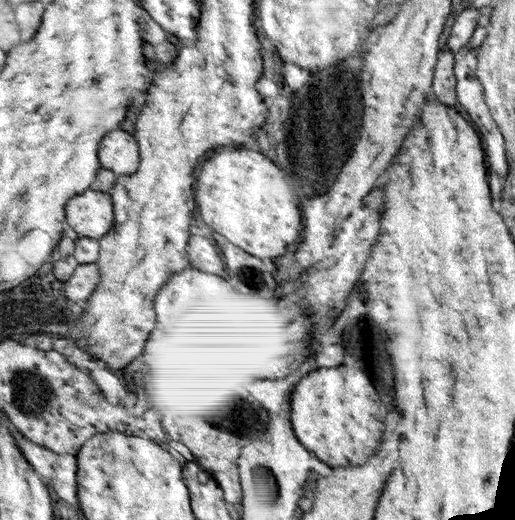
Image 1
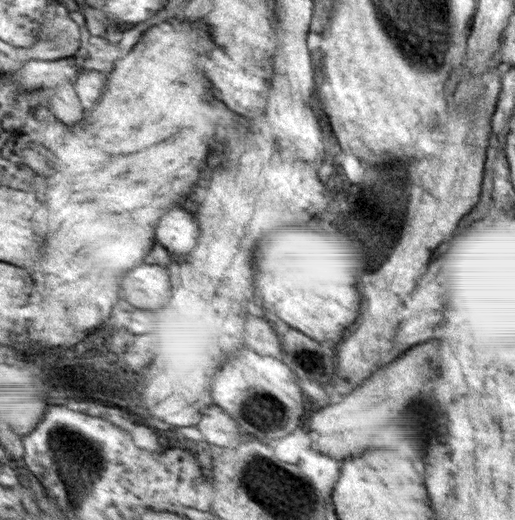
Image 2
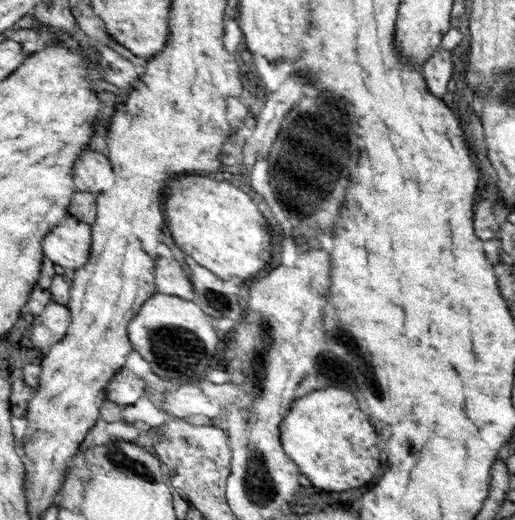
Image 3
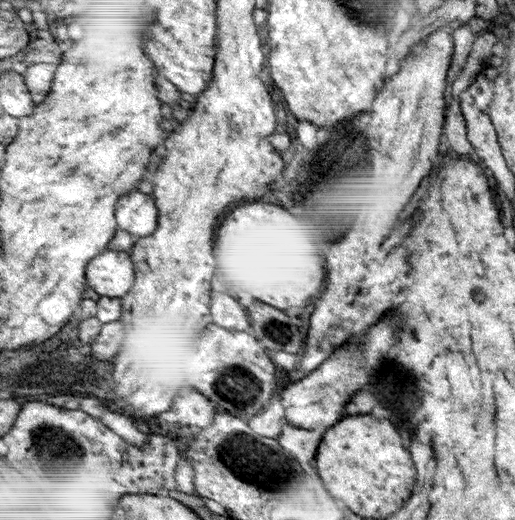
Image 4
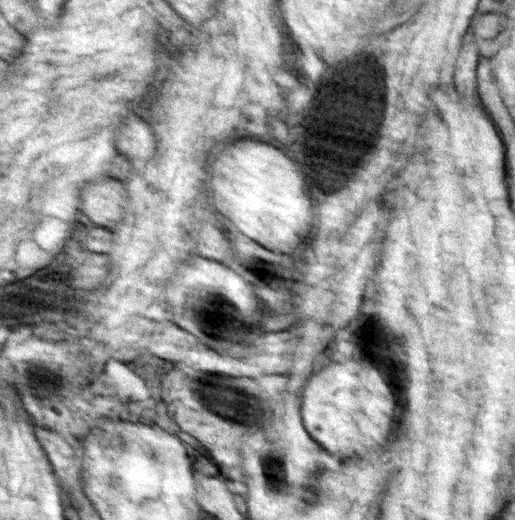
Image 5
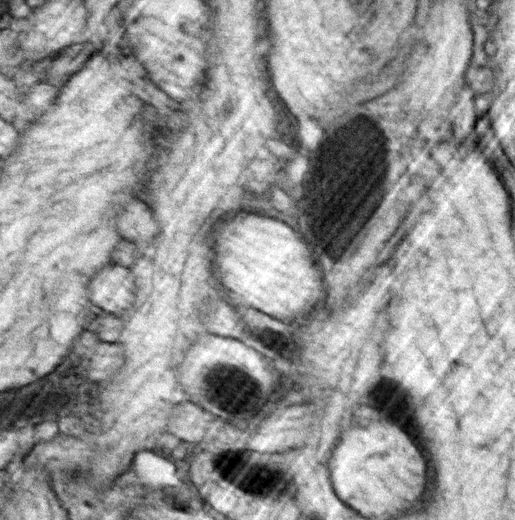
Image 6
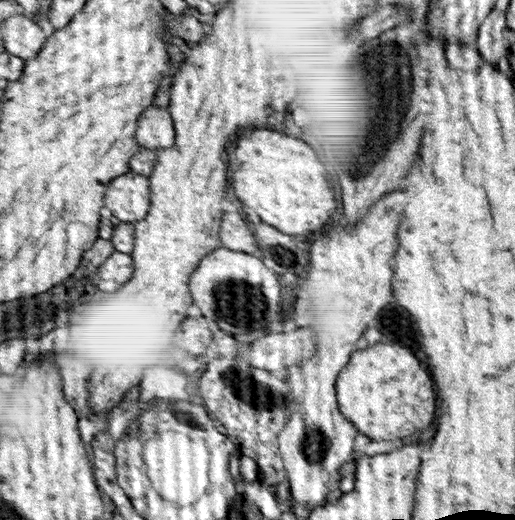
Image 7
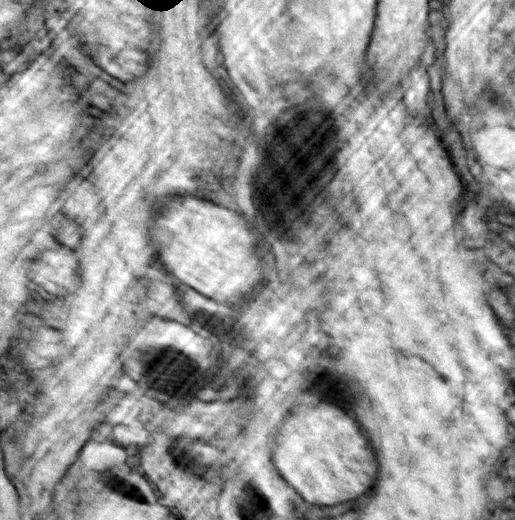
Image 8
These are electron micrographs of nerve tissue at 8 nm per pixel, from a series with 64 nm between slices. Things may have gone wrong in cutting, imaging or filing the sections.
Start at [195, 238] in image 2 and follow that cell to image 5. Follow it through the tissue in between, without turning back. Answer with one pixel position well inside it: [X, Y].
[137, 140]

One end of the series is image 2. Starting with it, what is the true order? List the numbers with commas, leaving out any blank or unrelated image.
2, 4, 1, 5, 6, 7, 8, 3

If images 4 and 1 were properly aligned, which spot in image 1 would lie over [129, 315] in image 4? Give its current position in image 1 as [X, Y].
[112, 259]

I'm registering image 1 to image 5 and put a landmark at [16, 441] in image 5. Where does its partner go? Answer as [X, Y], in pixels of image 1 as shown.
[4, 453]

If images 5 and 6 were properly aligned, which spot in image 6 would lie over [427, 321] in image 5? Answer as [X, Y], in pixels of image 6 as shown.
[451, 379]

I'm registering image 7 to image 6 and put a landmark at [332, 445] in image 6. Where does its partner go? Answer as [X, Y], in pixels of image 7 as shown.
[344, 369]

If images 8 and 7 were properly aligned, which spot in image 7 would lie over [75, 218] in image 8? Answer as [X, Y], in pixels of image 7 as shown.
[144, 142]

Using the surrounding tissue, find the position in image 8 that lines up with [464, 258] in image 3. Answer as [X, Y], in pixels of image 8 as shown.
[446, 268]

